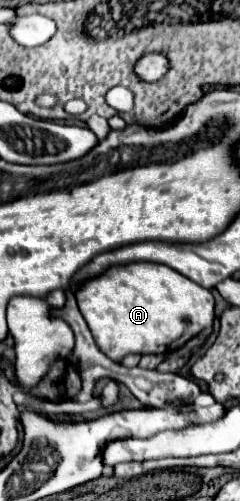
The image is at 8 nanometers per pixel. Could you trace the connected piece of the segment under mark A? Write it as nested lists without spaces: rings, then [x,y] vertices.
[[[152,261],[110,265],[104,273],[82,281],[76,299],[98,349],[116,363],[130,353],[172,353],[214,321],[214,297],[208,289]]]

